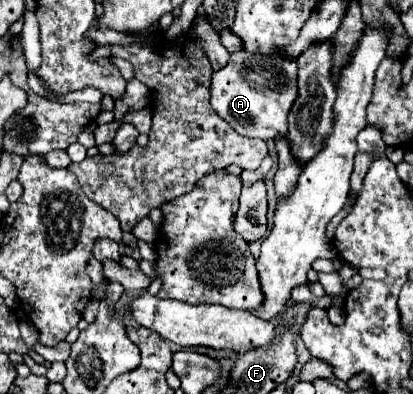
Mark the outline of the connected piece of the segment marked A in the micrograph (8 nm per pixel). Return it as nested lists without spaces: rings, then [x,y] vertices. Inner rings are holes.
[[[234,52],[230,62],[212,74],[212,108],[238,134],[260,140],[276,140],[288,132],[288,112],[298,96],[298,64],[276,56]]]

